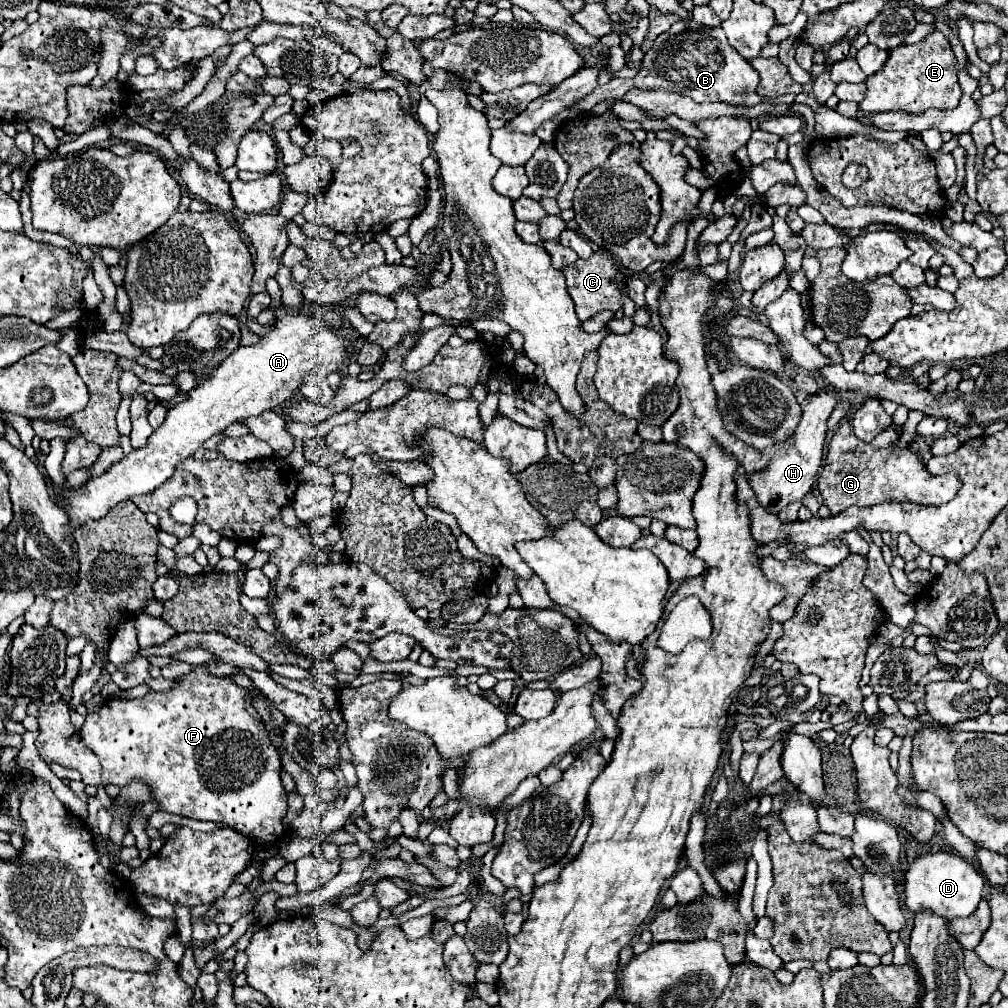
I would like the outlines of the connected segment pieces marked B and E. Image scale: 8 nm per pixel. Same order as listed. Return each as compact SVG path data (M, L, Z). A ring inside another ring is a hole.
M693 20L689 22L675 22L667 32L663 32L655 42L653 48L643 56L643 68L639 74L631 80L627 78L611 78L605 86L599 86L593 94L587 94L587 98L581 98L581 102L573 102L573 106L567 106L557 114L553 120L555 124L563 124L575 116L575 112L589 112L595 104L601 100L621 100L623 94L639 86L641 90L673 90L677 94L685 94L695 102L727 102L727 104L745 104L753 106L757 102L771 104L791 104L795 101L795 94L785 94L777 98L763 98L755 94L755 88L759 84L759 76L751 68L741 54L729 46L725 32L721 26L709 28L701 26Z
M937 30L917 44L911 44L911 46L901 44L897 46L897 50L889 52L885 66L877 74L865 80L867 90L859 106L867 114L891 112L891 110L925 112L929 108L937 108L937 110L955 108L963 94L957 82L955 64L957 60L953 56L949 40Z

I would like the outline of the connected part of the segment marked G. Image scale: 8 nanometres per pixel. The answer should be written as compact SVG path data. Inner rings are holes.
M845 422L835 430L829 442L829 454L825 458L823 472L817 482L823 504L833 516L849 506L873 506L885 500L901 500L929 506L943 504L955 498L957 490L961 488L961 480L957 478L957 474L933 476L927 472L925 464L911 448L901 448L899 452L895 452L897 444L899 440L891 442L887 448L875 448L867 442L861 442L853 432L851 422Z

